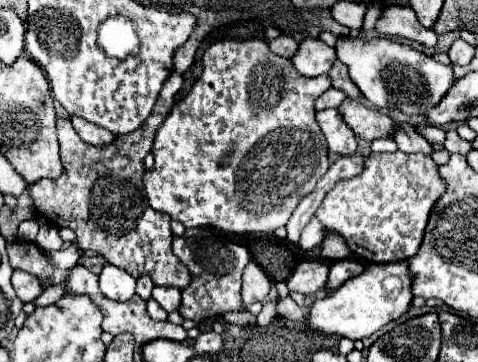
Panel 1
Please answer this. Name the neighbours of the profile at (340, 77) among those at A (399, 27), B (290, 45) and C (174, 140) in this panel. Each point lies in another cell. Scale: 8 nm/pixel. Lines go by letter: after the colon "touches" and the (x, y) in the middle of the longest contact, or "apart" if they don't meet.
A: apart
B: apart
C: touches (330, 79)

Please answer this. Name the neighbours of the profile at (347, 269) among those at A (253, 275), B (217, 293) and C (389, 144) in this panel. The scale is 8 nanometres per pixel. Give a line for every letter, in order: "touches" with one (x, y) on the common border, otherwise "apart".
A: apart
B: apart
C: apart

